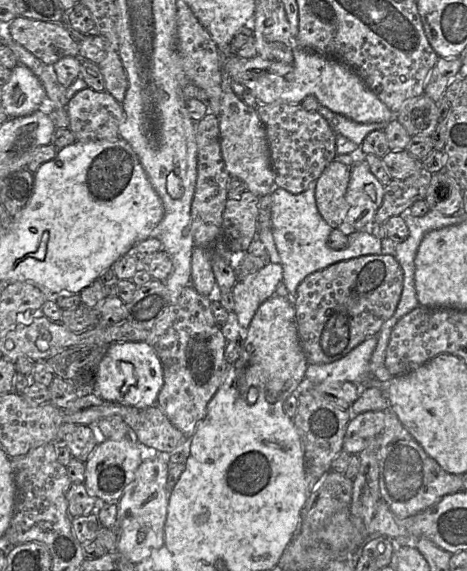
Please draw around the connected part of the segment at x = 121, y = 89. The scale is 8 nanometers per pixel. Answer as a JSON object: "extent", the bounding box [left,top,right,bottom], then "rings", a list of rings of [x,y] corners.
{"extent":[98,40,128,104],"rings":[[[107,40],[109,52],[104,61],[98,66],[105,83],[105,91],[110,93],[120,104],[125,99],[128,88],[126,72],[122,66],[117,51],[112,48],[111,40]]]}

